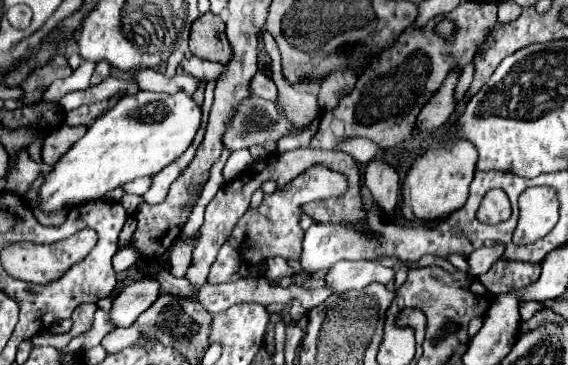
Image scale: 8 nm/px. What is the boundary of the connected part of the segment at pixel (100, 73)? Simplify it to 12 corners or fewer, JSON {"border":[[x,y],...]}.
{"border":[[106,61],[96,65],[92,85],[102,83],[110,75],[110,65]]}

